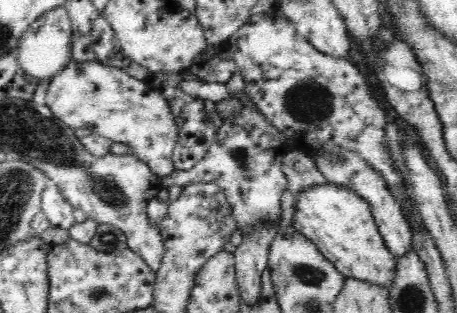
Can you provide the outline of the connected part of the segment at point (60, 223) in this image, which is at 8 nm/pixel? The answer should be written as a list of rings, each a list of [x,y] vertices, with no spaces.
[[[50,182],[42,193],[42,211],[49,218],[51,227],[69,229],[76,223],[74,207],[53,182]]]

